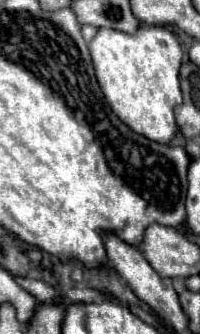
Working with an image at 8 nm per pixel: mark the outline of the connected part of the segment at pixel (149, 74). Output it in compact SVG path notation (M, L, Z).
M140 26L136 34L100 28L88 46L98 84L114 114L136 134L158 144L170 144L178 132L174 108L182 104L178 80L182 48L174 34L162 26Z

